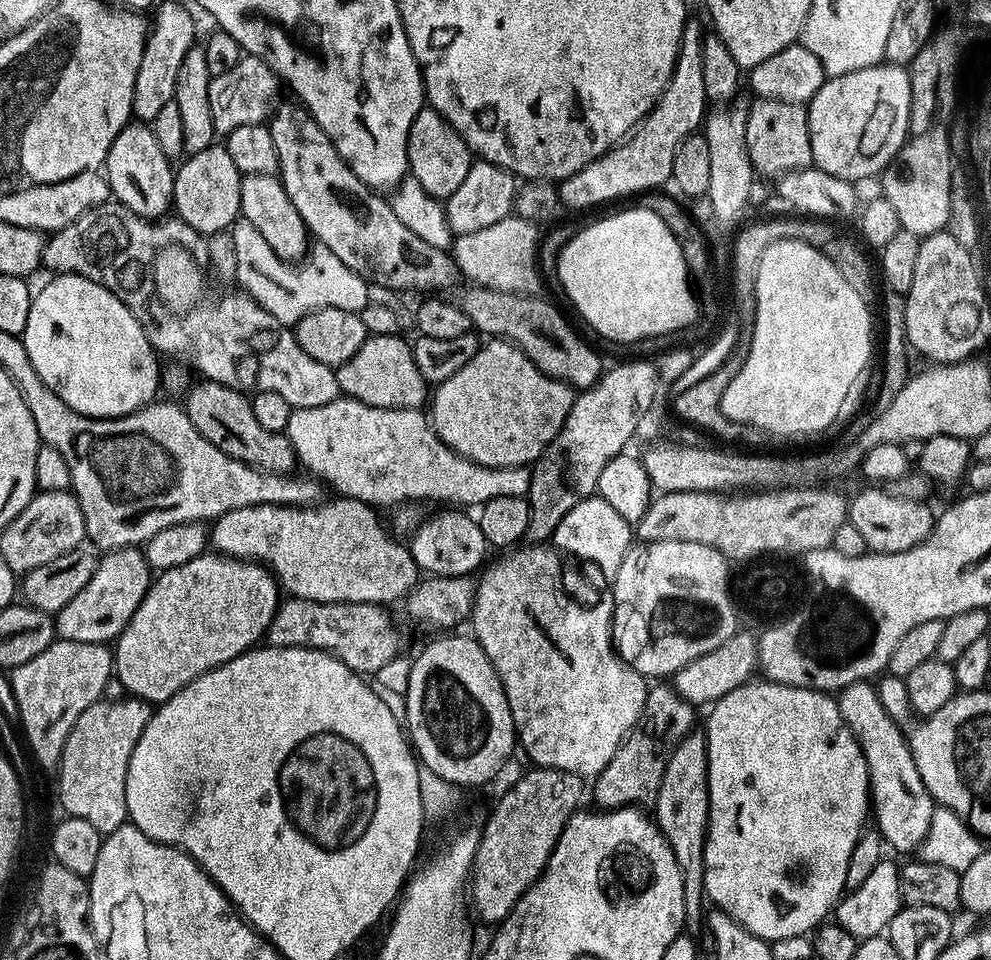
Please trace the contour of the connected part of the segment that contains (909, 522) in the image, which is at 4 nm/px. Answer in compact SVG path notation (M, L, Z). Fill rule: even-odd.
M864 486L848 505L847 523L853 524L866 538L873 552L905 552L922 543L932 532L934 512L922 500L898 496L880 486Z

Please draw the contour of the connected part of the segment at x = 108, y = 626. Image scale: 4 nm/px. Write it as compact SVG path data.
M113 548L105 551L96 561L94 575L75 598L70 598L60 612L55 613L56 635L70 642L108 644L122 634L122 630L134 618L134 610L142 602L152 583L154 573L148 567L143 551L135 548Z

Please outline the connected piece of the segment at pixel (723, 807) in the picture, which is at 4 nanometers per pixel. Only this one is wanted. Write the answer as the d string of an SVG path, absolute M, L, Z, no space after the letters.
M749 682L738 686L734 690L730 690L730 694L726 694L715 704L711 705L708 716L708 728L706 727L706 739L708 742L708 837L706 838L706 846L704 847L704 894L709 901L712 900L719 911L730 914L730 918L734 918L746 930L750 930L750 934L754 934L758 938L769 942L777 942L776 940L792 940L795 936L800 936L803 932L811 933L820 927L829 919L830 913L835 909L838 901L845 895L846 889L846 866L850 866L850 854L854 854L854 846L860 841L860 837L866 831L866 825L870 820L870 789L868 787L868 767L866 766L866 758L862 754L862 750L858 746L855 734L850 730L850 726L846 726L846 722L842 718L842 714L838 710L835 699L827 692L818 692L815 688L796 688L793 684L773 684L771 682L763 682L764 684L756 684L757 682Z

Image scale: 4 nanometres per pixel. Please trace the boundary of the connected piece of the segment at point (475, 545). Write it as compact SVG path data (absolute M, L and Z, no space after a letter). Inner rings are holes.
M440 511L444 512L430 517L429 520L428 517L421 519L420 529L412 533L410 537L410 551L413 560L417 564L419 571L424 574L471 577L485 563L484 555L490 552L490 545L486 542L479 523L473 517L471 520L464 513L467 511Z

